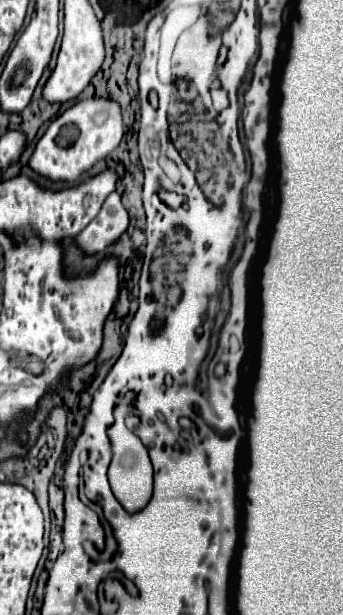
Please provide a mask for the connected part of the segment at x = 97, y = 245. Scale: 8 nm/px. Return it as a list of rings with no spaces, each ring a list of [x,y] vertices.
[[[111,193],[105,199],[99,215],[77,235],[77,245],[87,255],[95,255],[97,251],[103,253],[107,245],[119,239],[127,227],[129,227],[129,217],[125,207],[121,205],[121,197],[117,193]]]

